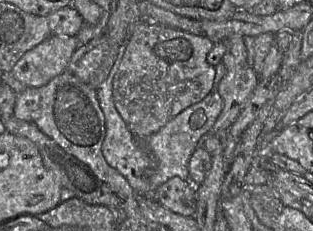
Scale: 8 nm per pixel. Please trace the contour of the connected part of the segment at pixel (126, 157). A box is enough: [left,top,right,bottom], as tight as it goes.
[97,38,226,199]

